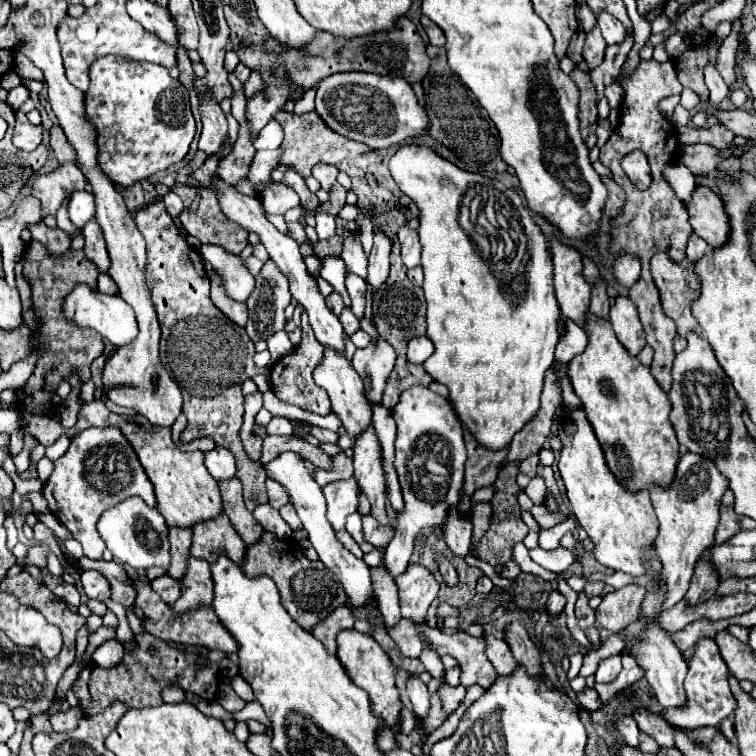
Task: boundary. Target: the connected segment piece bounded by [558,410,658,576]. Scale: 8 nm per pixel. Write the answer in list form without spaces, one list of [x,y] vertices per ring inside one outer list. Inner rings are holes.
[[[566,410],[568,418],[560,422],[560,474],[568,490],[572,512],[578,518],[580,526],[586,530],[588,538],[594,542],[596,560],[614,570],[630,576],[646,574],[644,552],[654,546],[658,536],[658,518],[650,504],[648,492],[630,494],[616,482],[614,474],[608,470],[604,452],[592,432],[592,426],[586,420],[584,410]]]

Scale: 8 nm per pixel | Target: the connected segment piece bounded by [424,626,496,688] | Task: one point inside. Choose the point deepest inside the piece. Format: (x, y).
(476, 669)

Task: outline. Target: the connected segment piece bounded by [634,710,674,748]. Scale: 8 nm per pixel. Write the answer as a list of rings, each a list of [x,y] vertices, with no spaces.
[[[638,710],[634,714],[634,720],[638,722],[638,728],[652,736],[660,746],[672,748],[674,746],[674,736],[670,726],[656,714],[650,714],[646,710]]]

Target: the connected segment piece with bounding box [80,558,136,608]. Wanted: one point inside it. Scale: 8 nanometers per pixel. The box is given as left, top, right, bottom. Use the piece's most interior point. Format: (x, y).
(122, 592)

